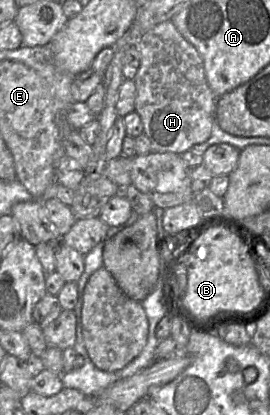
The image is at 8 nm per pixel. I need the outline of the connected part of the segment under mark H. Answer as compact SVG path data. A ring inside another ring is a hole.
M171 20L164 21L144 32L137 41L140 66L133 78L136 87L135 112L143 124L153 153L182 153L209 139L215 121L217 97L209 87L204 63L197 49L176 29Z

